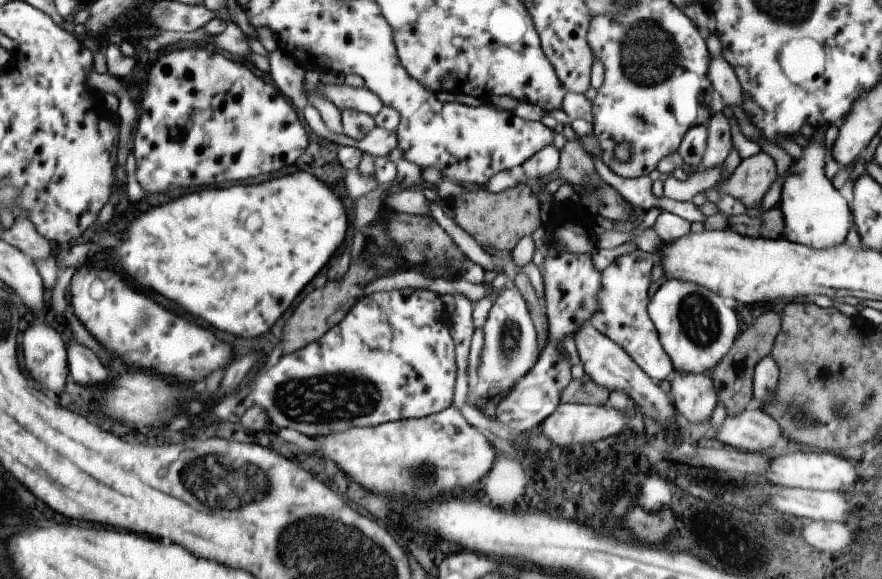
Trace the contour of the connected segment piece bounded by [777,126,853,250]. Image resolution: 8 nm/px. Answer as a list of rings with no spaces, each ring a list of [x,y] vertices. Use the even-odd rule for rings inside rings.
[[[823,126],[814,127],[811,138],[807,140],[806,146],[801,148],[801,156],[786,170],[787,176],[781,184],[777,206],[783,219],[782,236],[789,242],[807,246],[811,250],[825,250],[839,246],[853,225],[853,217],[845,200],[824,174],[828,154],[823,142],[825,130]]]

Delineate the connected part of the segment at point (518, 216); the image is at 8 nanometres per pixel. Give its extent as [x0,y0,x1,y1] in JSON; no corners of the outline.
[447,183,541,252]

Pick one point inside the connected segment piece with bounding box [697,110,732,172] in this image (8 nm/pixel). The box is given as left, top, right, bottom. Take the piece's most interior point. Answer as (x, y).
(718, 139)

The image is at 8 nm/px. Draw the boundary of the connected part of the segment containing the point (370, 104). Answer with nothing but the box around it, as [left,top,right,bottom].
[317,82,384,117]

